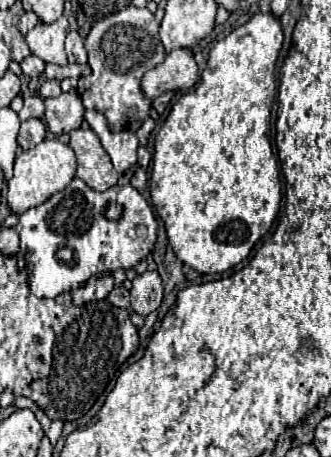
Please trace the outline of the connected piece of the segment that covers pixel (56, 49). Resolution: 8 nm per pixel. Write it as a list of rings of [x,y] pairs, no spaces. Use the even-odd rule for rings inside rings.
[[[61,16],[53,24],[39,22],[33,30],[27,32],[25,40],[31,48],[31,54],[39,56],[43,62],[65,66],[67,64],[67,54],[63,50],[65,34],[67,34],[67,18]]]

